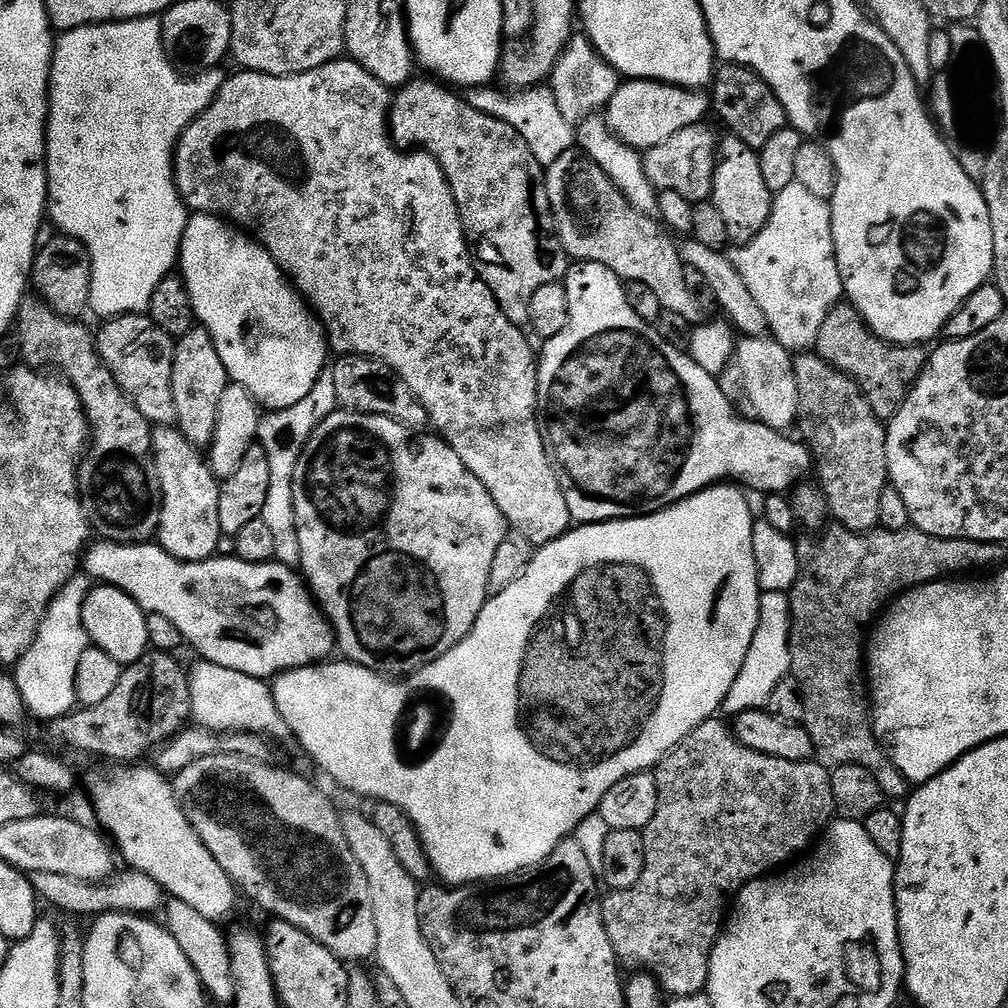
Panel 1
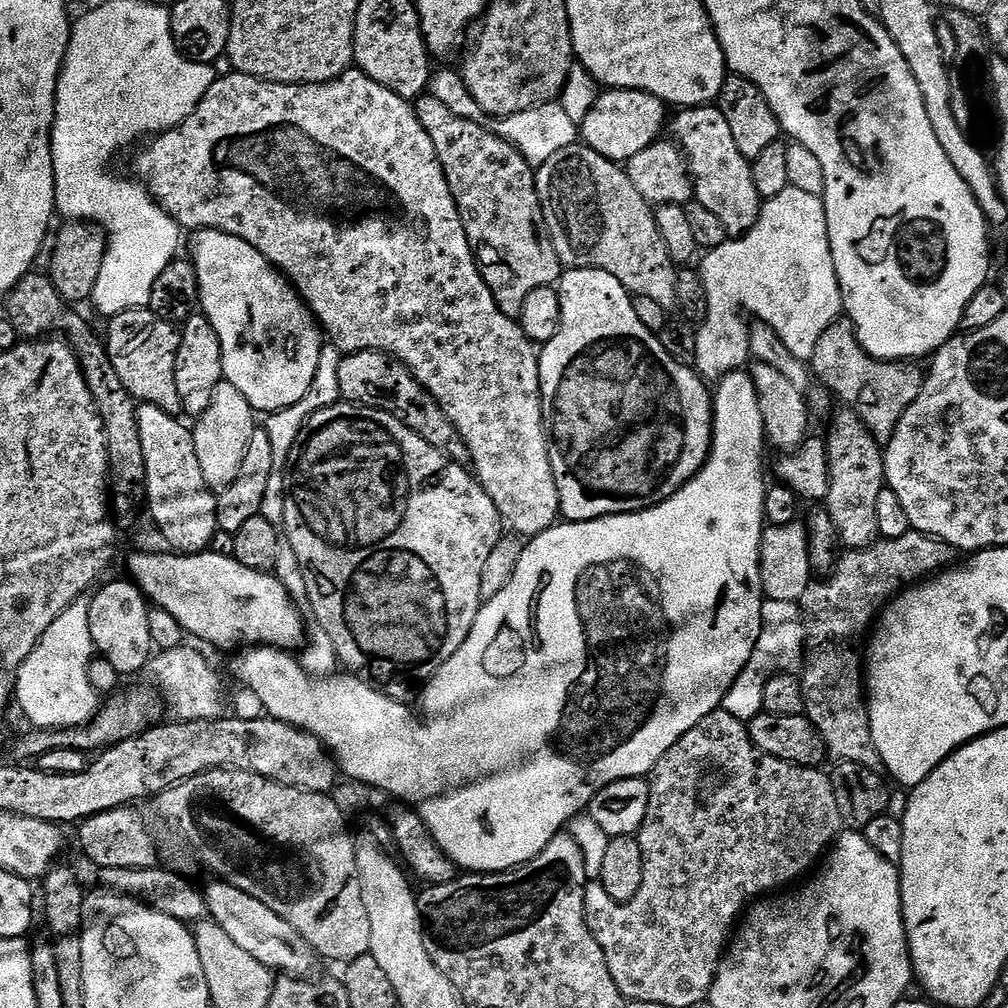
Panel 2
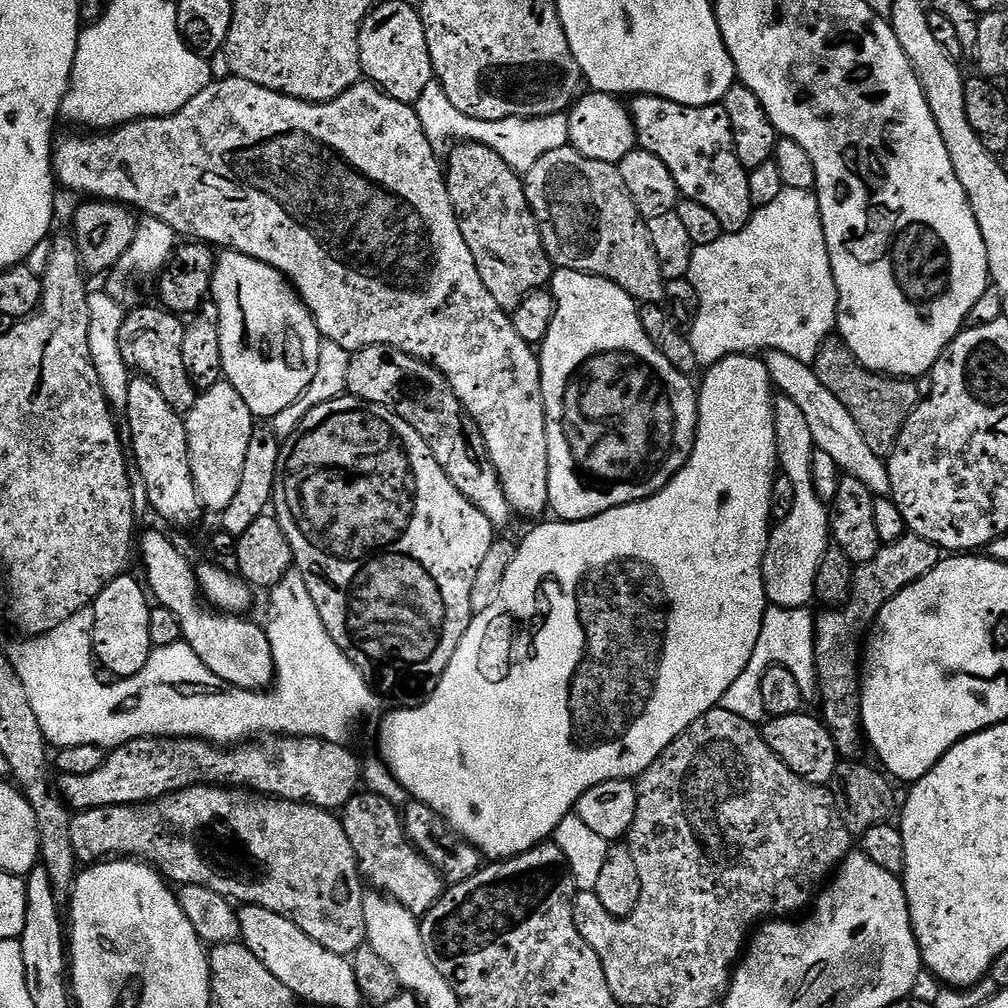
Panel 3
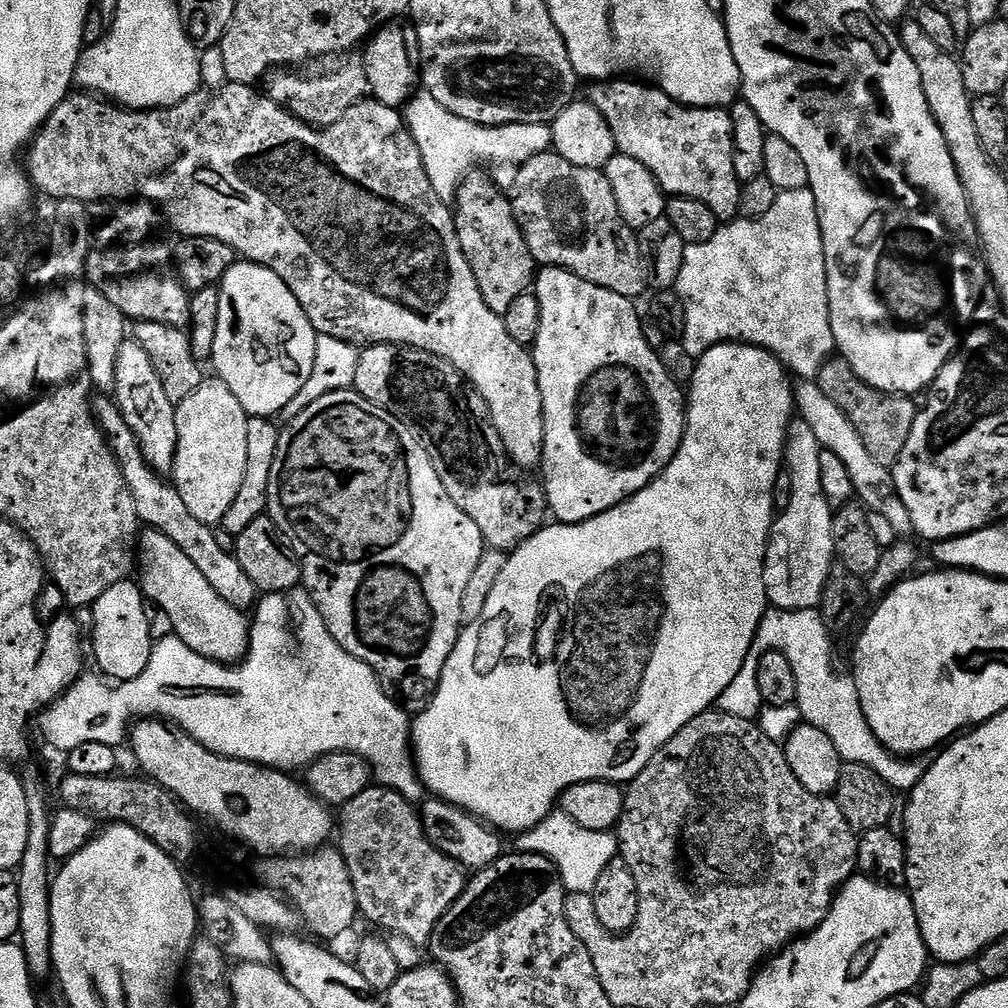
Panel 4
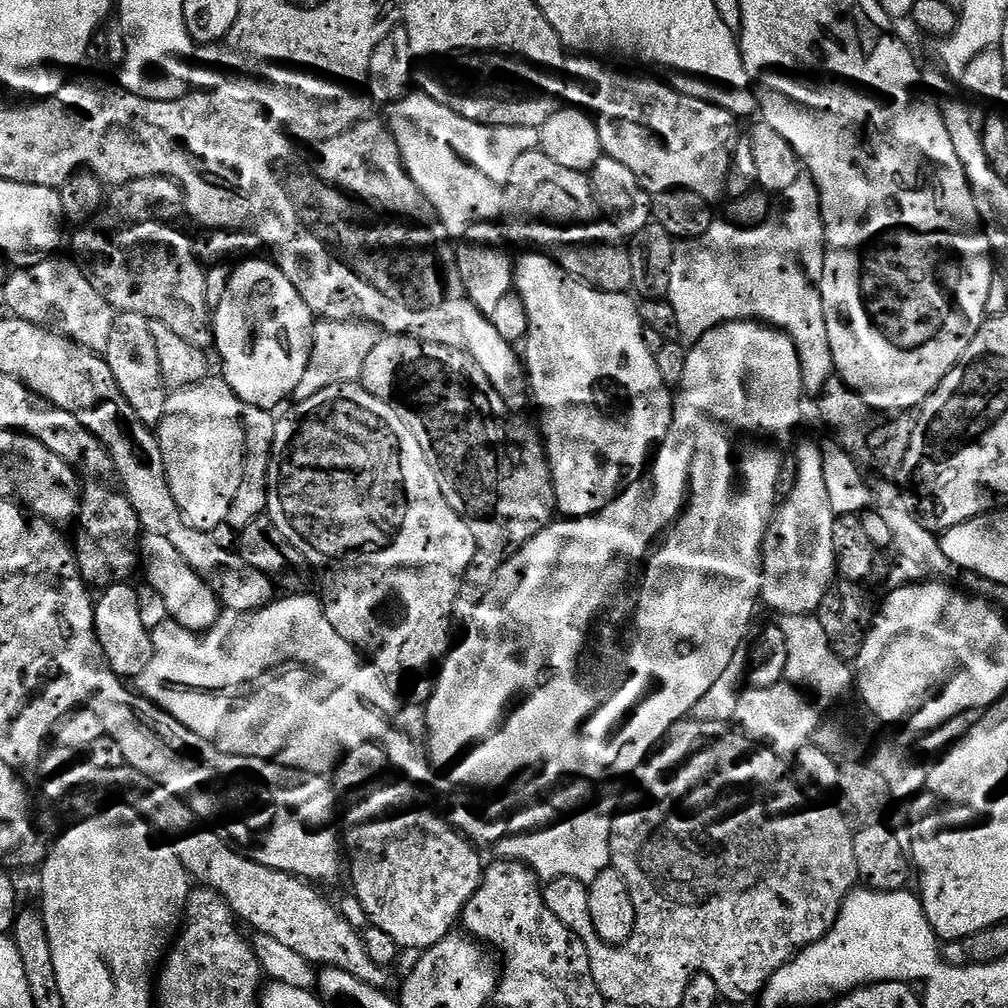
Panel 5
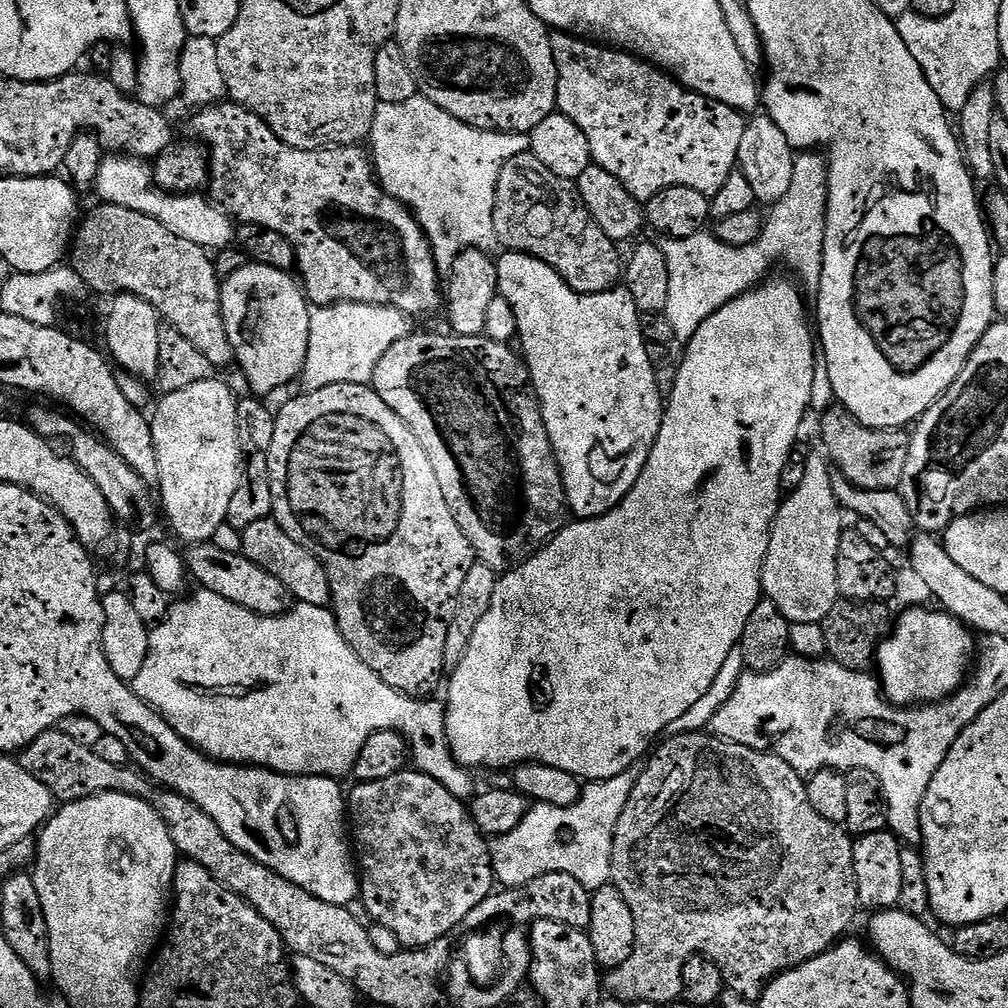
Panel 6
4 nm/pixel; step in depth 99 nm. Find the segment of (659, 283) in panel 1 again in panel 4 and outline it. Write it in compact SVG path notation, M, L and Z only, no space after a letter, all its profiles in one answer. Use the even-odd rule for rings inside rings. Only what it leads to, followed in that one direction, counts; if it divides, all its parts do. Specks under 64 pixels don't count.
M549 150L530 158L530 162L526 162L520 167L518 178L514 178L514 186L510 190L510 199L514 210L514 218L526 238L526 246L530 246L530 254L536 259L537 265L565 268L567 272L572 272L578 278L582 278L586 282L594 282L594 286L602 286L614 294L622 294L631 301L635 301L636 296L642 295L647 288L650 288L650 273L648 265L644 263L644 255L640 249L640 237L622 218L622 214L618 210L618 202L614 198L614 190L611 189L610 182L601 169L574 166L574 162L566 162L566 158L559 156L555 150Z

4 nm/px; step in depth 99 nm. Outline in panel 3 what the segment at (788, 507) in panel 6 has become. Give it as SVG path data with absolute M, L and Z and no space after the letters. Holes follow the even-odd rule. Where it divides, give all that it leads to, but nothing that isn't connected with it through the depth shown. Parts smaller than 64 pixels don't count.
M777 395L775 401L776 462L782 475L794 482L794 506L788 517L771 529L768 548L764 551L762 578L769 605L808 608L816 600L818 566L830 546L830 512L812 485L812 459L817 451L806 417L790 398Z

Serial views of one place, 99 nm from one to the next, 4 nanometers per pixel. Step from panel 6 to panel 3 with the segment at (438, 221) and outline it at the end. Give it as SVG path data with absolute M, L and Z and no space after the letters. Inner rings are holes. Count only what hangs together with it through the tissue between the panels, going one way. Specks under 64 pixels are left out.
M433 82L422 90L422 98L414 105L418 118L422 122L422 130L426 130L426 138L437 146L443 146L447 140L451 142L471 142L490 146L498 154L502 154L505 162L515 172L526 174L538 162L538 158L550 154L550 150L562 150L569 147L570 126L565 113L535 116L534 118L506 118L505 120L479 120L462 114L457 110L450 98L446 98L446 90L441 84Z

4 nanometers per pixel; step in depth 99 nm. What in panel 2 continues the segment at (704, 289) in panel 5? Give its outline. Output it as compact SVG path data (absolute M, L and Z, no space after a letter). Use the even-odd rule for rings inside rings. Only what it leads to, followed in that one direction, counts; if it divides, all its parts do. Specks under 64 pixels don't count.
M793 188L782 190L782 194L763 201L758 222L746 235L729 238L722 246L707 249L703 256L698 271L706 286L708 313L704 323L695 329L697 352L694 368L705 381L719 382L726 374L739 372L749 363L749 325L744 324L740 311L753 312L757 321L770 325L774 334L786 342L786 350L805 362L811 361L818 338L826 334L835 320L841 319L844 303L838 274L834 270L834 258L830 254L826 210L819 196Z

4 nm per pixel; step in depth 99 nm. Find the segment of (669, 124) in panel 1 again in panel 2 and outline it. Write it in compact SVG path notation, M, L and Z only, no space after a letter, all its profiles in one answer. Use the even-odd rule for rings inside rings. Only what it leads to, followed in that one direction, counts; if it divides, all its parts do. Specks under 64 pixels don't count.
M610 88L601 91L596 97L590 114L586 114L584 123L579 125L578 132L583 143L593 148L602 158L617 162L626 162L634 158L646 146L661 139L660 131L665 131L666 105L654 94L639 92L629 88Z

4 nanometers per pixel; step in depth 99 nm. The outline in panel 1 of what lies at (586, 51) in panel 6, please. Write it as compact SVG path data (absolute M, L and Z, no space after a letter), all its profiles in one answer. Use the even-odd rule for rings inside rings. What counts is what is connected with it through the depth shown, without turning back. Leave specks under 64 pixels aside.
M728 134L719 141L716 173L712 183L710 202L722 214L726 222L728 243L732 246L749 244L762 234L766 222L770 222L774 194L762 179L760 153L746 146L737 136Z

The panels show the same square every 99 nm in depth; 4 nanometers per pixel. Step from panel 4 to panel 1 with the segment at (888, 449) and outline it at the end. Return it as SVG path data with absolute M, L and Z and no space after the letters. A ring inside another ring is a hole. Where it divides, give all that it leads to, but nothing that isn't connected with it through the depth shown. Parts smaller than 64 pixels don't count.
M847 302L837 304L830 314L826 314L814 352L830 366L852 377L866 402L870 402L870 410L874 410L876 417L885 422L900 409L930 355L929 349L919 344L891 344L889 340L876 336L868 329L868 323L858 314L858 310Z

